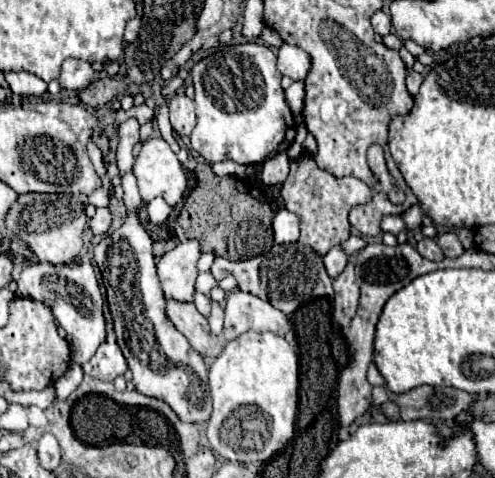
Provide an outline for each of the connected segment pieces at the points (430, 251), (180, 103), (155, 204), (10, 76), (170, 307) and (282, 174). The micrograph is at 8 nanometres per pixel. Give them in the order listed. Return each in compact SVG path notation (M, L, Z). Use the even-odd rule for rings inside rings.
M427 237L417 243L417 251L419 251L425 259L429 259L429 261L443 261L443 259L445 259L443 251L439 249L439 245L437 245L433 239L427 239Z
M179 89L173 97L167 99L169 103L169 115L171 115L171 127L179 135L189 135L195 127L195 105L193 99L185 95L183 89Z
M153 199L149 205L147 205L147 215L149 215L149 221L155 223L155 225L163 225L169 221L169 215L171 215L171 207L161 199Z
M27 71L5 73L5 81L9 83L9 87L15 95L41 95L47 91L47 83Z
M165 299L165 315L181 331L191 347L207 357L217 357L223 349L219 337L213 337L209 331L207 319L195 309L193 303L179 303L175 299Z
M279 151L273 159L263 163L261 181L265 185L281 185L289 175L289 157L285 151Z

